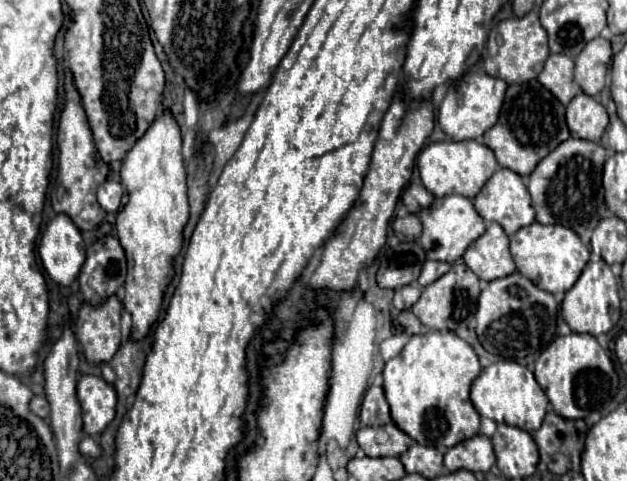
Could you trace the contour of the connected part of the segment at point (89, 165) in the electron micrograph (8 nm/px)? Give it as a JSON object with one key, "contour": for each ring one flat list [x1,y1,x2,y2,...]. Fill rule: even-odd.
{"contour":[[66,71,64,87,66,87,66,105,60,115,60,127,58,127,58,149,60,149,58,177,54,181,50,203,56,213,70,215,70,219,80,231,90,231,90,229,96,229,106,217,106,211,102,211,102,207,96,201,96,189,108,179,108,165,100,159,96,151,92,131,88,127,84,109,80,107,80,95,72,85,70,71]]}

